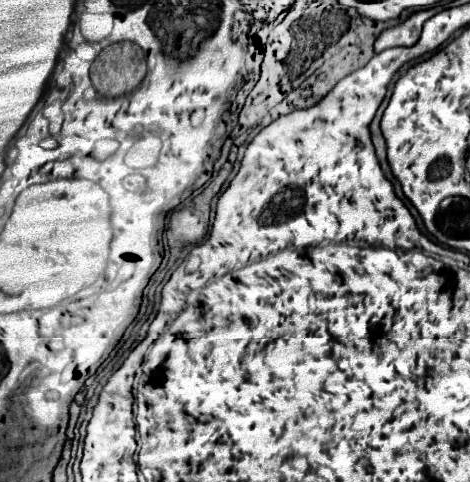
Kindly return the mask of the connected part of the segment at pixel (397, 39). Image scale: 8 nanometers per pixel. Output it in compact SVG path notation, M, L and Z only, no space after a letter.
M426 8L426 10L418 10L414 14L410 14L404 22L398 22L386 30L382 30L382 34L376 38L374 42L374 52L382 52L386 48L394 48L394 46L412 46L416 44L422 24L434 14L434 8Z

